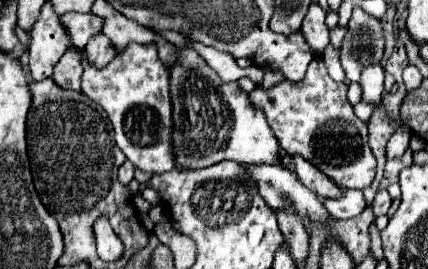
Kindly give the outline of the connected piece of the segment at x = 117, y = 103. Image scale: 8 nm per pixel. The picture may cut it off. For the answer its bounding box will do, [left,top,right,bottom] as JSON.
[81,43,177,173]

